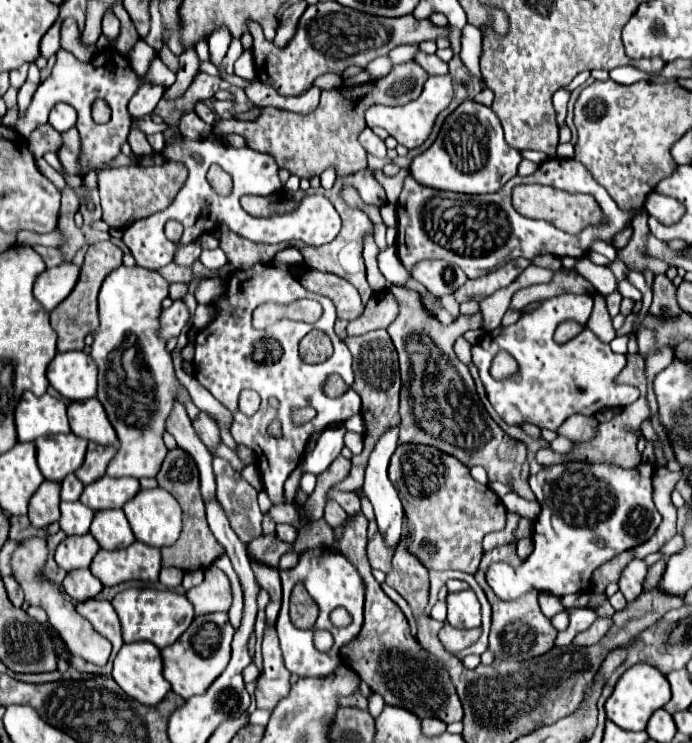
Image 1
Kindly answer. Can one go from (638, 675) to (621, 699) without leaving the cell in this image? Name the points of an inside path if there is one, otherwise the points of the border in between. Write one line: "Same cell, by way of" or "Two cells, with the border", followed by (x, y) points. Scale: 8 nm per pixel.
Same cell, by way of (635, 689)

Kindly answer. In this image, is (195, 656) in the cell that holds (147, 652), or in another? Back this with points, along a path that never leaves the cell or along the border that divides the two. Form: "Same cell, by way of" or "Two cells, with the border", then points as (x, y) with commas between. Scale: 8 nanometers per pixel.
Two cells, with the border (160, 650), (163, 664), (163, 675), (165, 676), (165, 679), (167, 679), (167, 681), (171, 683), (172, 690)

